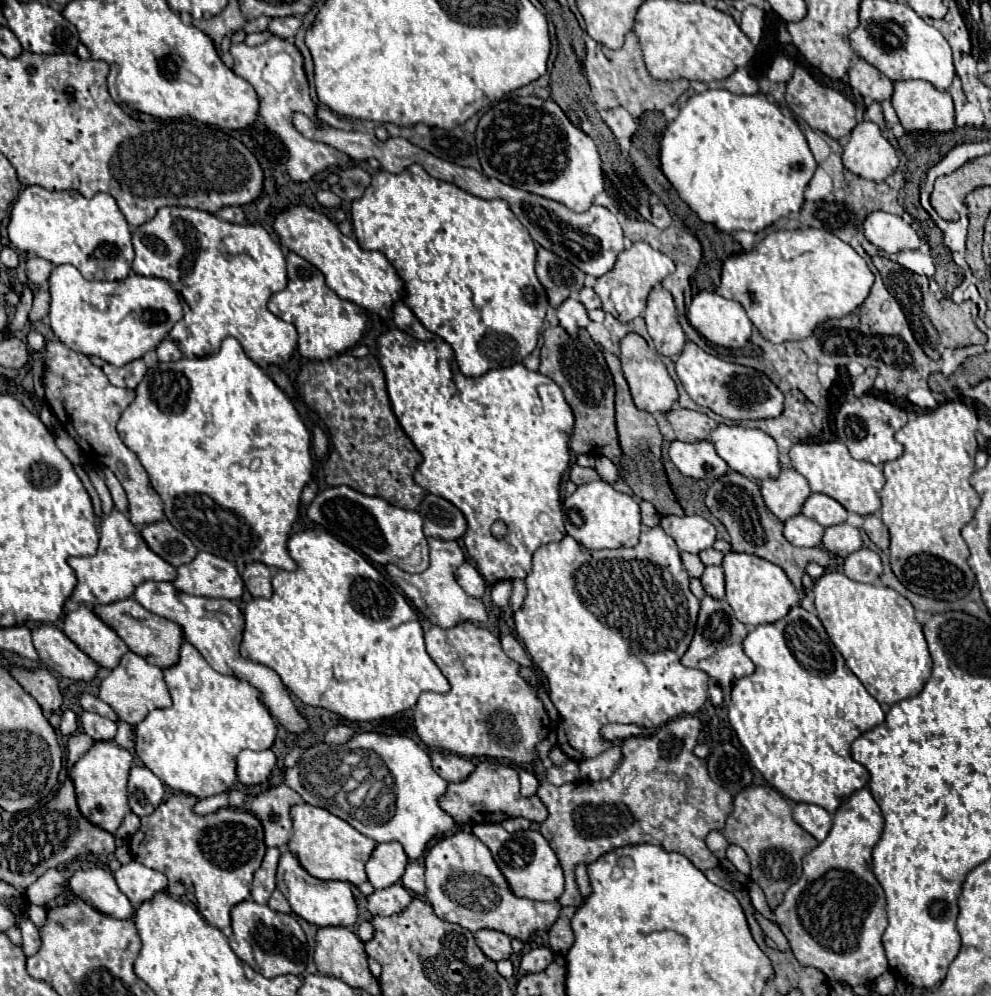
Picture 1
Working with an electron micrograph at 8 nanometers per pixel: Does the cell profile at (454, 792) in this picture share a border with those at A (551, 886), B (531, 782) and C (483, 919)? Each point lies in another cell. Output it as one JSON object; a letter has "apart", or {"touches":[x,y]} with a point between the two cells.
{"A":{"touches":[489,823]},"B":{"touches":[519,786]},"C":{"touches":[464,828]}}

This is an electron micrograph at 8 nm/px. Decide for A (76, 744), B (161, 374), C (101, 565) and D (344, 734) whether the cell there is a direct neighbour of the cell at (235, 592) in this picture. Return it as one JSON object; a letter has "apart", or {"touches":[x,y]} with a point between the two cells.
{"A":"apart","B":{"touches":[222,557]},"C":{"touches":[176,574]},"D":"apart"}

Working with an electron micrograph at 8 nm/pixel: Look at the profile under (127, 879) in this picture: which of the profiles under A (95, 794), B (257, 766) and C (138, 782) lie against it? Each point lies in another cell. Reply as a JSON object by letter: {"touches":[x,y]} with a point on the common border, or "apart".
{"A":"apart","B":"apart","C":"apart"}

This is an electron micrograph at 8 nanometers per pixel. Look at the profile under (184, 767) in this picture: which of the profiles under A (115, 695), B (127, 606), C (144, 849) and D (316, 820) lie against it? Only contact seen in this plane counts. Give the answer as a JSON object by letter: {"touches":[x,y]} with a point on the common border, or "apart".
{"A":{"touches":[160,707]},"B":{"touches":[177,657]},"C":{"touches":[187,793]},"D":"apart"}

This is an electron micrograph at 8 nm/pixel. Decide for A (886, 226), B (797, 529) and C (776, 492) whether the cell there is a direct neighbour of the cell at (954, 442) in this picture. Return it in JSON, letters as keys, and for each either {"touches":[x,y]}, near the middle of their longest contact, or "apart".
{"A":"apart","B":"apart","C":"apart"}

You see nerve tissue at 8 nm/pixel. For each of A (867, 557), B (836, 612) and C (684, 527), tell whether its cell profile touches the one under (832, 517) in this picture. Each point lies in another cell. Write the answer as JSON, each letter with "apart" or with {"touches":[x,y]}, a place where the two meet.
{"A":"apart","B":"apart","C":"apart"}

